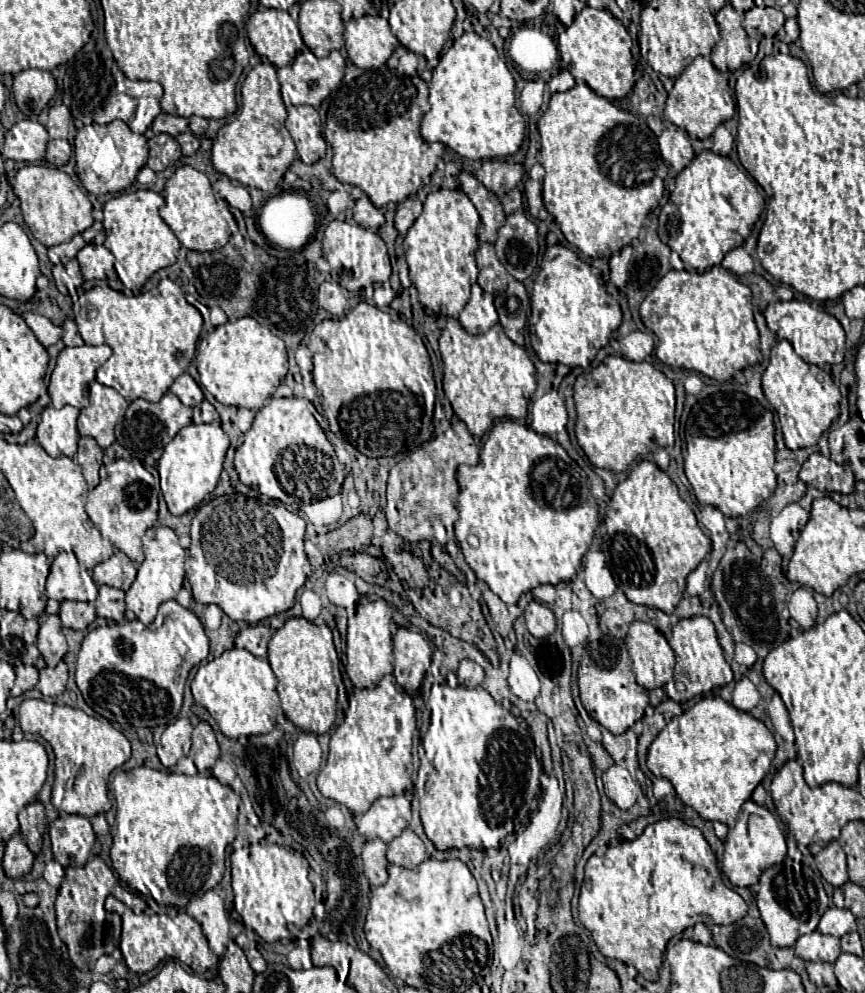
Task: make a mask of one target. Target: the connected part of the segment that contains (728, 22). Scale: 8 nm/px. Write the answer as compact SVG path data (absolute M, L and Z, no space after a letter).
M727 2L717 14L715 20L721 30L721 42L715 44L711 50L711 62L717 70L737 70L743 64L753 60L753 54L749 50L749 38L741 26L741 16L735 12L735 8Z

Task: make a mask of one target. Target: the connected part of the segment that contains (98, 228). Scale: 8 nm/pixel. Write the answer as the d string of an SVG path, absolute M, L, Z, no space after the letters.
M95 222L91 228L87 228L83 234L83 240L89 244L103 244L105 242L105 230L101 222Z

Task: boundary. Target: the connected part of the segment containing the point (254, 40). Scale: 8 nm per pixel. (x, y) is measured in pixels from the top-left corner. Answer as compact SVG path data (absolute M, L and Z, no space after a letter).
M261 8L247 20L247 36L255 52L275 68L289 64L303 48L297 22L285 10Z

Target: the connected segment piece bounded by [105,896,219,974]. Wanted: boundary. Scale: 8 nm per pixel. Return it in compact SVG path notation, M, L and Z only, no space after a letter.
M109 896L105 908L109 912L117 912L123 918L123 932L121 932L121 954L125 958L125 964L135 974L145 974L153 970L161 960L175 958L189 968L193 968L195 974L207 972L211 966L219 962L219 958L211 952L205 934L201 932L201 926L197 920L193 920L189 914L179 912L175 916L159 916L159 914L133 914L131 908L127 908L117 898Z

